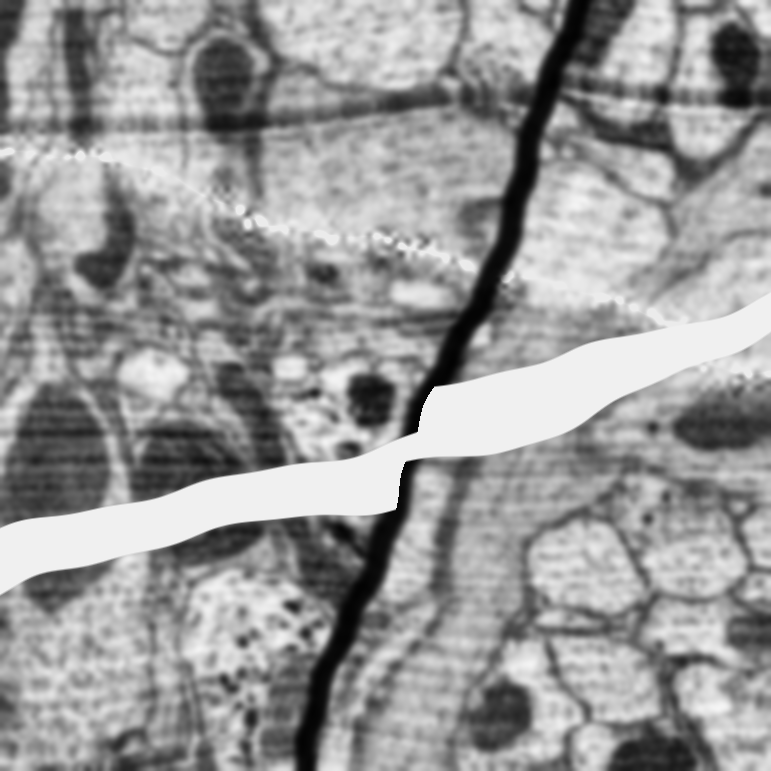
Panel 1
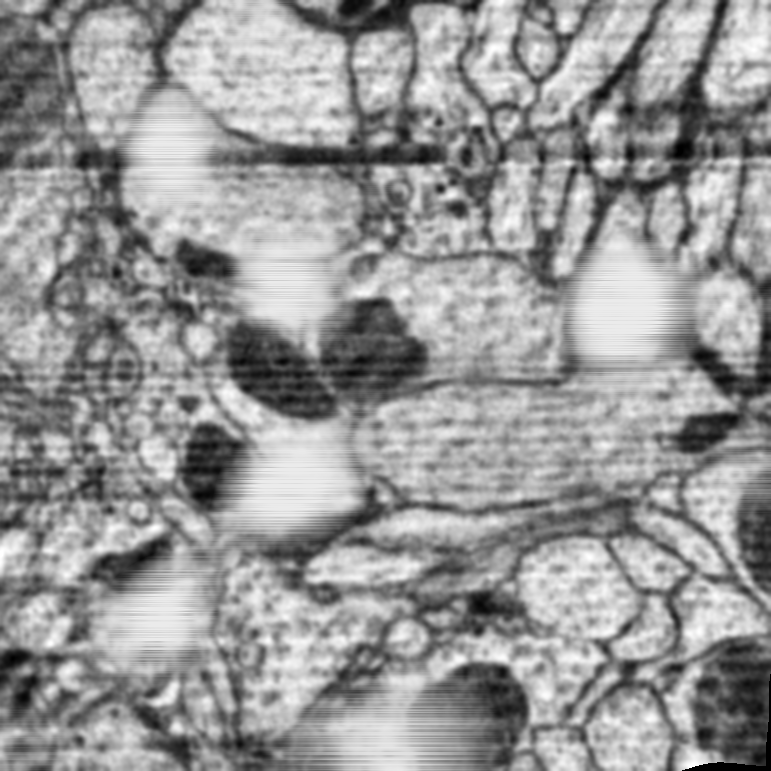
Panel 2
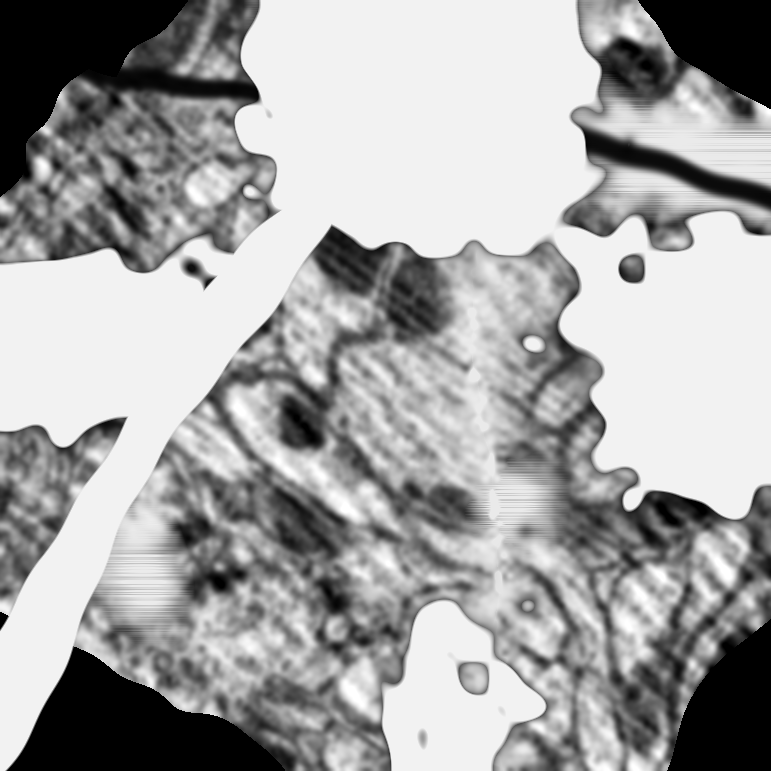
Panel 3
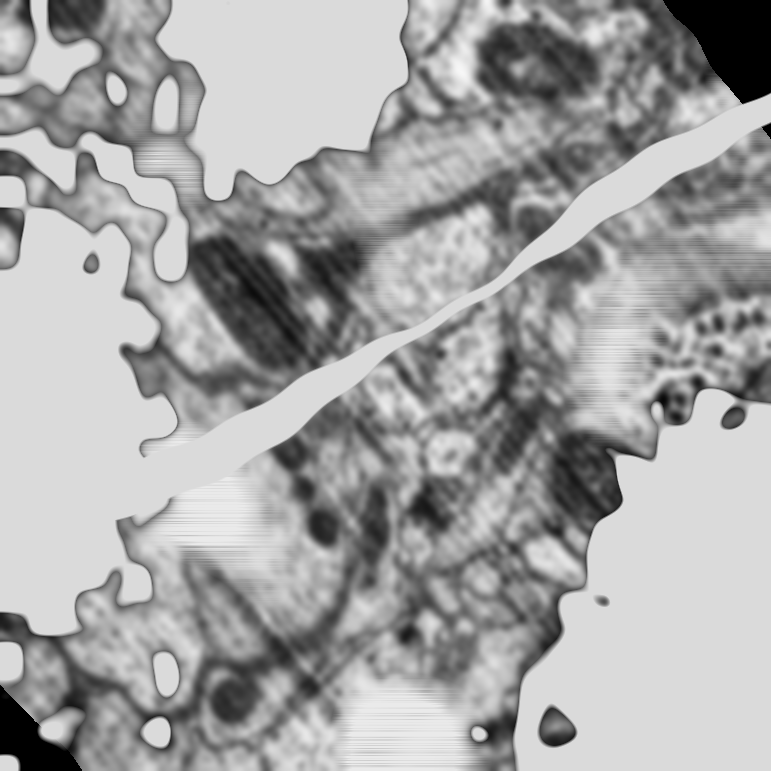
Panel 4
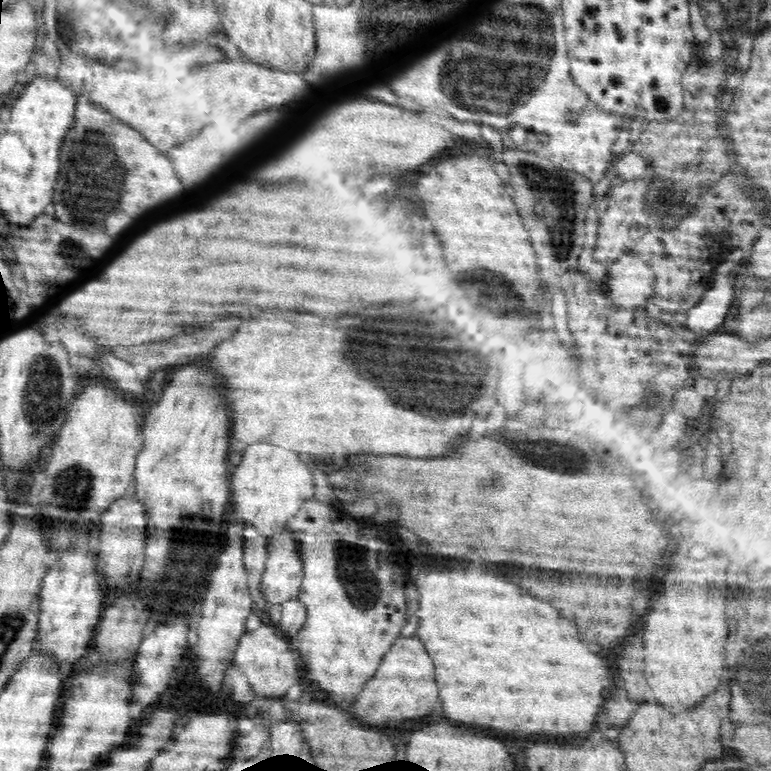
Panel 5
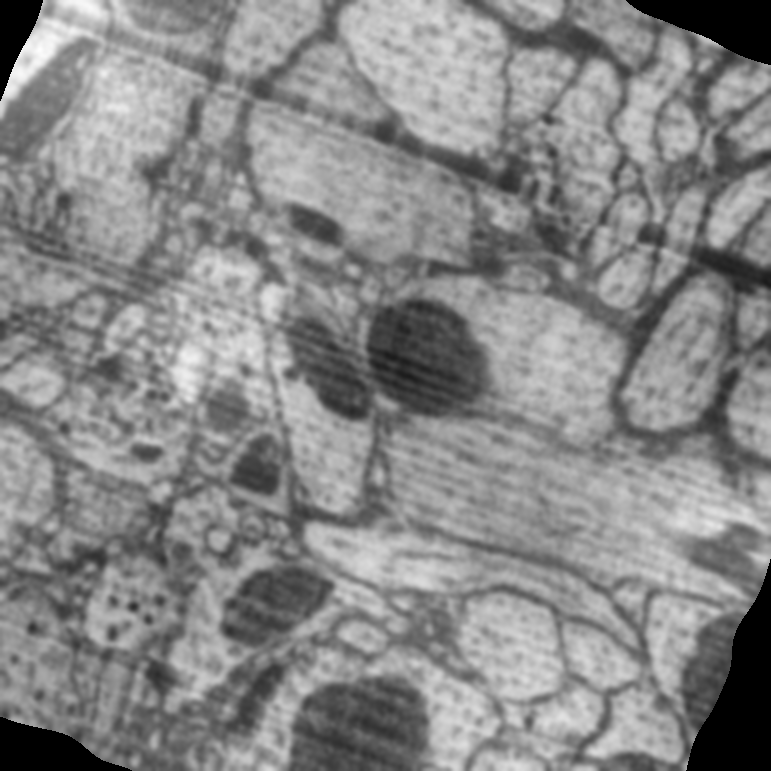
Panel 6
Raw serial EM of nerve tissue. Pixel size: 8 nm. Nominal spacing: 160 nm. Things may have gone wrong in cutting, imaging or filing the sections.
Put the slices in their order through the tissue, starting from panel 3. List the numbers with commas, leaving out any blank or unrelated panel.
3, 2, 6, 5, 4, 1

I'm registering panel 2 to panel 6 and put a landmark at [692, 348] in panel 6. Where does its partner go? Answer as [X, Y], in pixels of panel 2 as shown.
[635, 239]

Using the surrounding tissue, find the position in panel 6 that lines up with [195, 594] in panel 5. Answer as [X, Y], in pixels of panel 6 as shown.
[730, 204]

